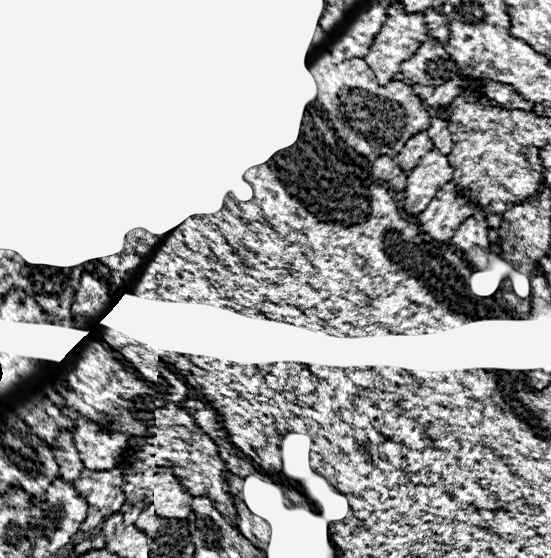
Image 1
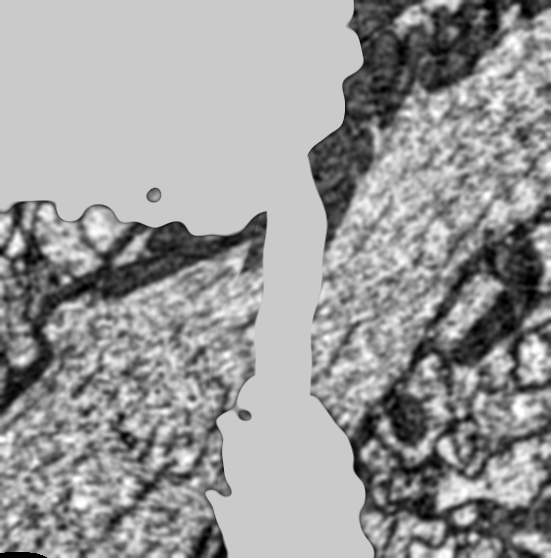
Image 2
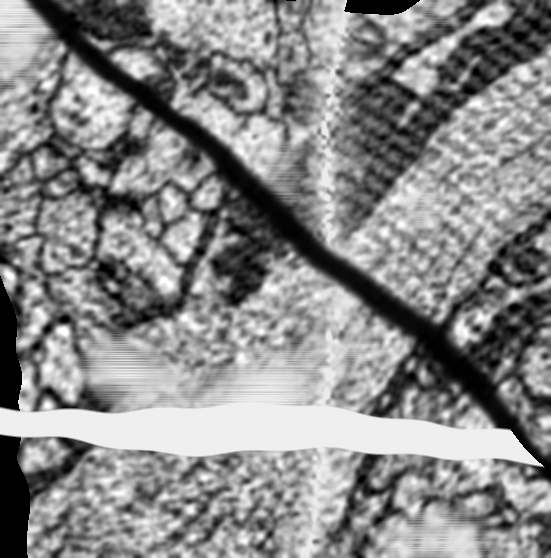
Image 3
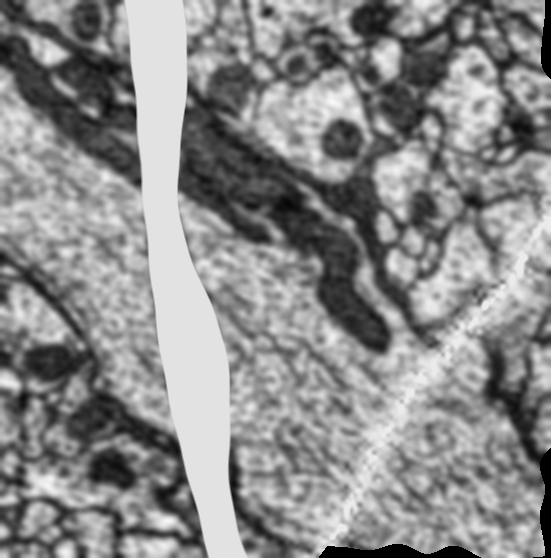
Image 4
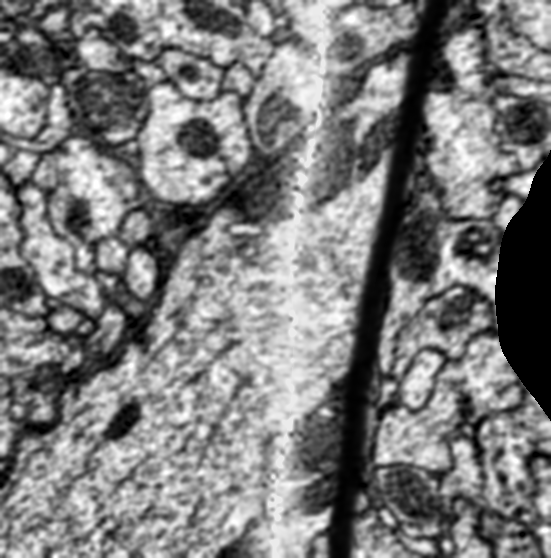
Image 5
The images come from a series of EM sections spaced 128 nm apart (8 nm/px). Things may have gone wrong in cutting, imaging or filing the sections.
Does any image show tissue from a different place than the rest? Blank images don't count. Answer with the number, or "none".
none

